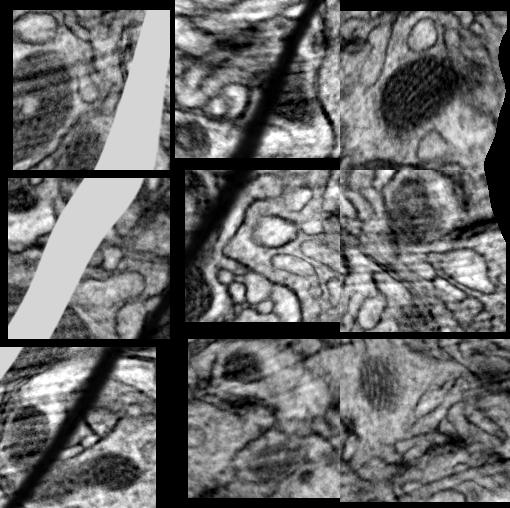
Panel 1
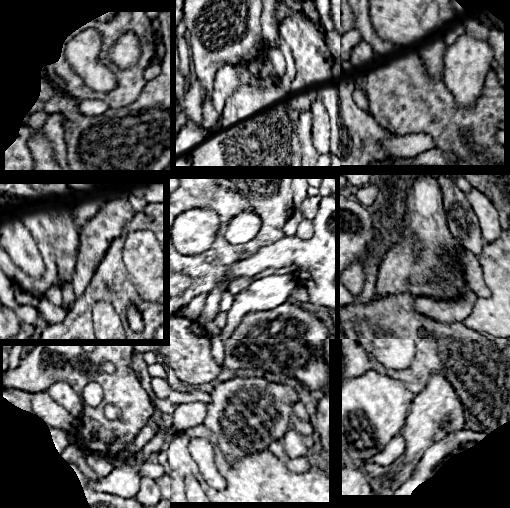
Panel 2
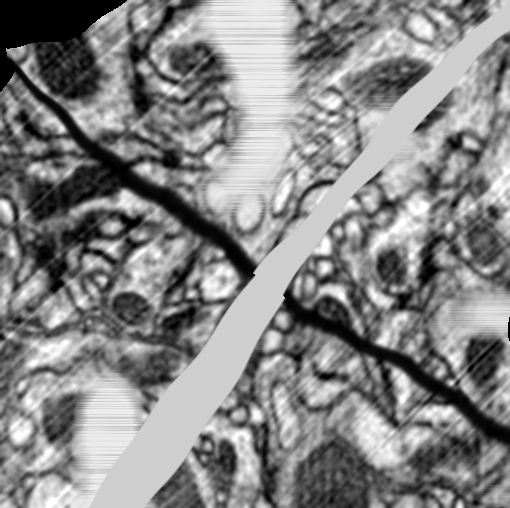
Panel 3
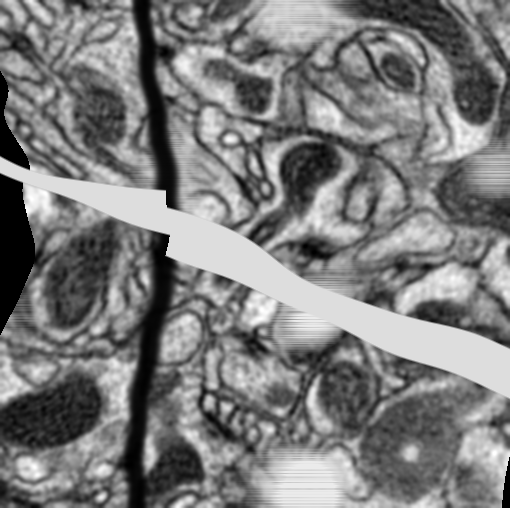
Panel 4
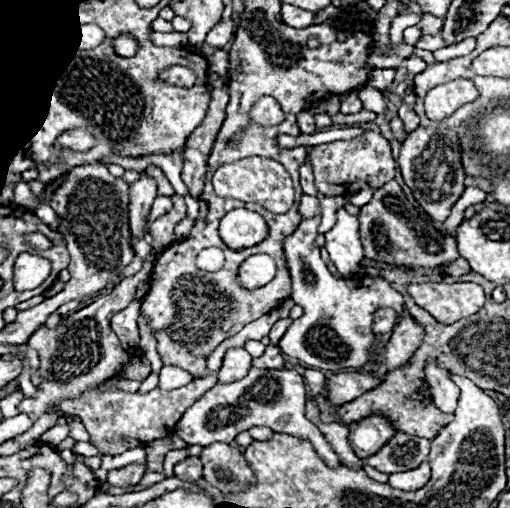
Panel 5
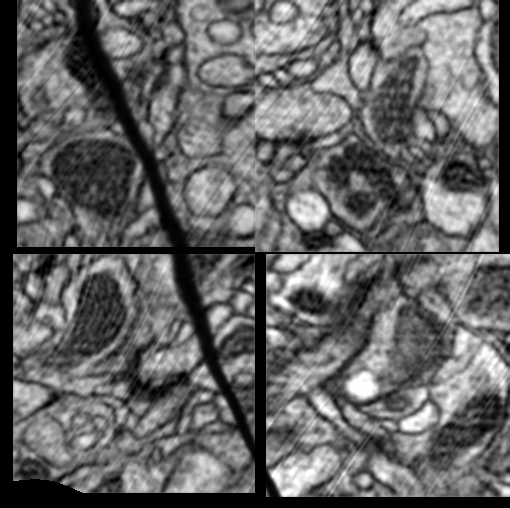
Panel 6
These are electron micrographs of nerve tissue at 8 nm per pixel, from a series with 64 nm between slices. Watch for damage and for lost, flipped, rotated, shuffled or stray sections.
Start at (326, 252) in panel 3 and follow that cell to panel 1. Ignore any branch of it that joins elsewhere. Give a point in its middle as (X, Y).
(259, 290)

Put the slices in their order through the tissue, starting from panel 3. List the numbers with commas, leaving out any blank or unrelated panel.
3, 1, 4, 5, 2, 6

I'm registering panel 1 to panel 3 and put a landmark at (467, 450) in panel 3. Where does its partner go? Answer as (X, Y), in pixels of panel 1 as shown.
(30, 455)

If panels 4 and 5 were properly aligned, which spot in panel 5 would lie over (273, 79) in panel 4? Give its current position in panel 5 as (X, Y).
(289, 408)

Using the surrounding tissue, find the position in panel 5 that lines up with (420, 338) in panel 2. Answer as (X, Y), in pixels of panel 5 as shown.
(455, 335)

